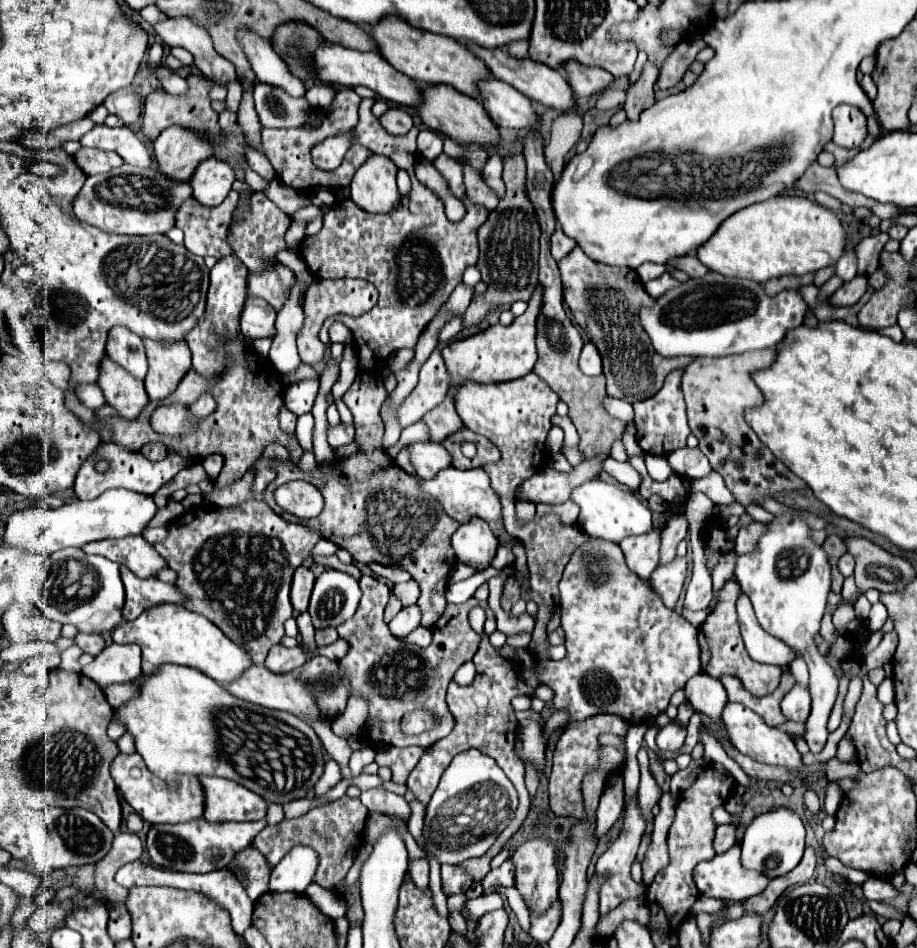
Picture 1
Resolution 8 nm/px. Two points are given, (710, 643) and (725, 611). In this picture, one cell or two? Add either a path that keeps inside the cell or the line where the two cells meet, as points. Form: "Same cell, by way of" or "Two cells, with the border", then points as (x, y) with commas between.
Same cell, by way of (721, 624)

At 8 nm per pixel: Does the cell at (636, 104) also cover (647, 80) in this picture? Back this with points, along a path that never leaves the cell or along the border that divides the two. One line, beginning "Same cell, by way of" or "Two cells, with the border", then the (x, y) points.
Same cell, by way of (643, 93)

